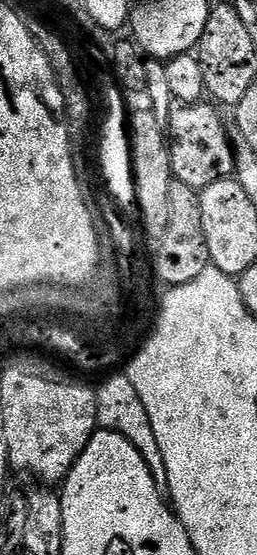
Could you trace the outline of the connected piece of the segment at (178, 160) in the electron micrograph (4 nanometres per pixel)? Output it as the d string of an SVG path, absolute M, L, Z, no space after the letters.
M174 103L168 126L170 172L173 180L188 183L188 187L199 191L212 183L223 181L225 177L234 177L234 150L231 140L226 139L222 117L217 113L219 110L213 104L206 104Z

